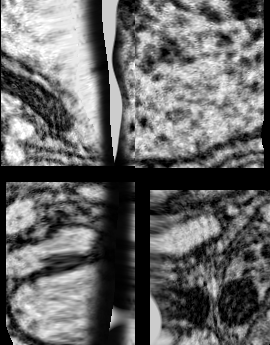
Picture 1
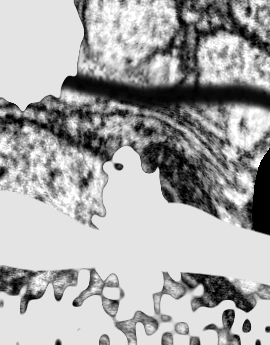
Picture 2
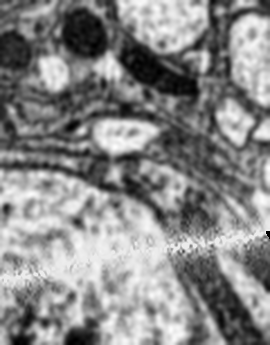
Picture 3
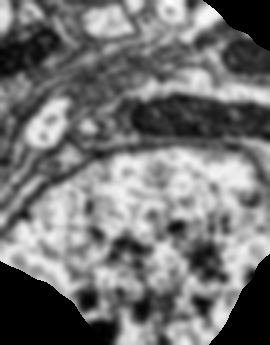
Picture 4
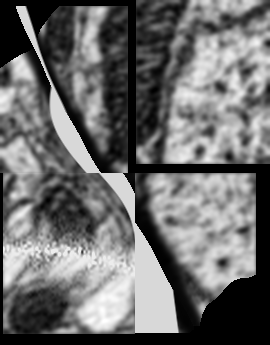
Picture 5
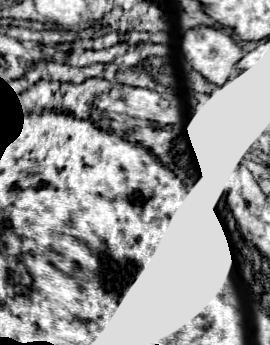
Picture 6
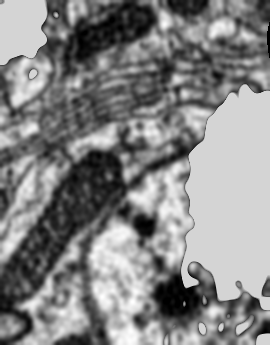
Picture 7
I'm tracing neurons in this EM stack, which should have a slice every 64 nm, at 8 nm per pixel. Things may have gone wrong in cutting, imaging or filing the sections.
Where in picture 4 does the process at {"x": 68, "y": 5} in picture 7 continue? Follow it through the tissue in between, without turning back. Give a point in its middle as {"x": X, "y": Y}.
{"x": 30, "y": 14}

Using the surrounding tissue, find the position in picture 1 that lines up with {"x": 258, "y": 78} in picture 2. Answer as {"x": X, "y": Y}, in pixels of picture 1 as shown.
{"x": 63, "y": 320}

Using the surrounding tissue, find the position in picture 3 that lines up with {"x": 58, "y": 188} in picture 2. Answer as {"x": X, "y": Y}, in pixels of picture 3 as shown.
{"x": 92, "y": 233}

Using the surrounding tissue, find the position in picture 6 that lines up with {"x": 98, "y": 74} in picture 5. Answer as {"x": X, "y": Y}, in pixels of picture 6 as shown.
{"x": 243, "y": 214}

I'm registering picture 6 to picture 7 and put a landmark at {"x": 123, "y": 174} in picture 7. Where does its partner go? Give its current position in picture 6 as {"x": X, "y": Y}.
{"x": 161, "y": 151}

